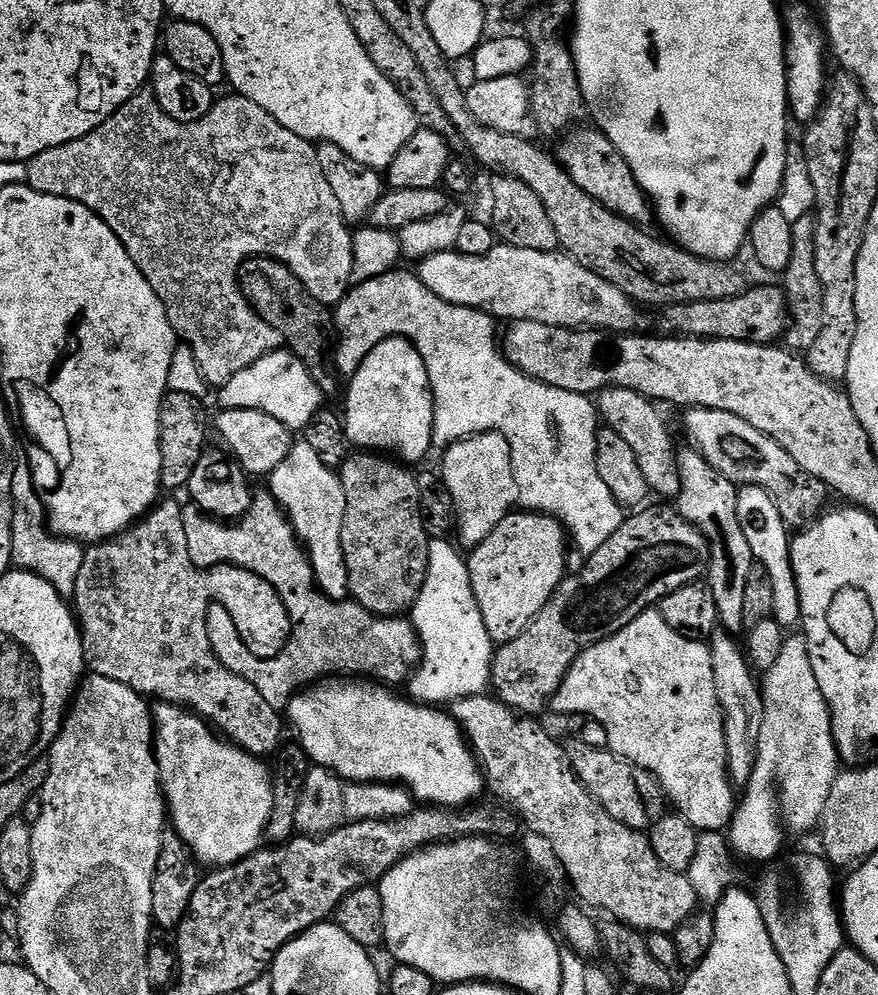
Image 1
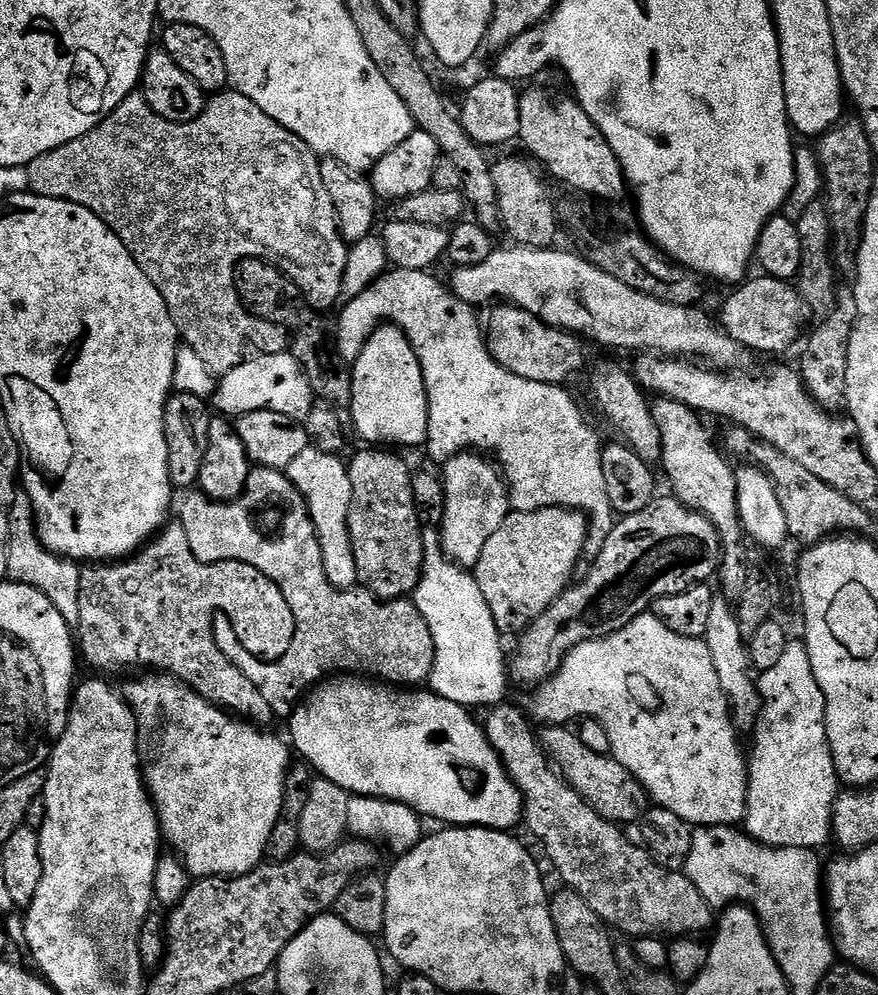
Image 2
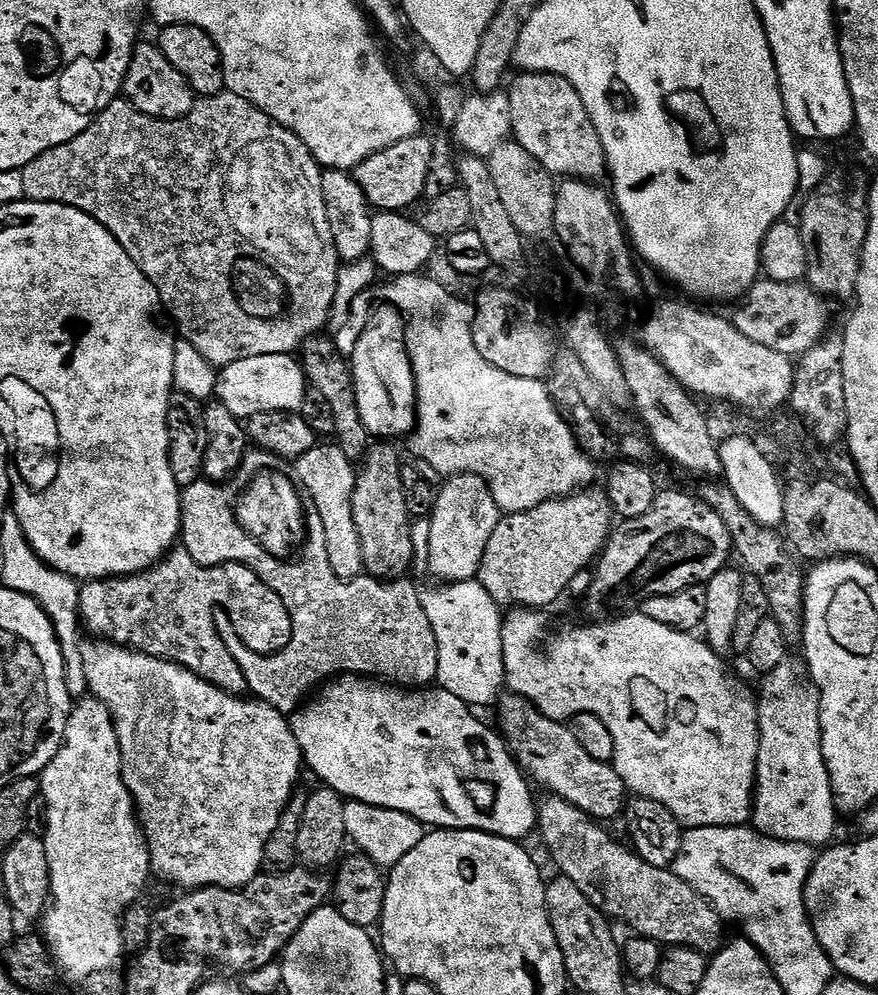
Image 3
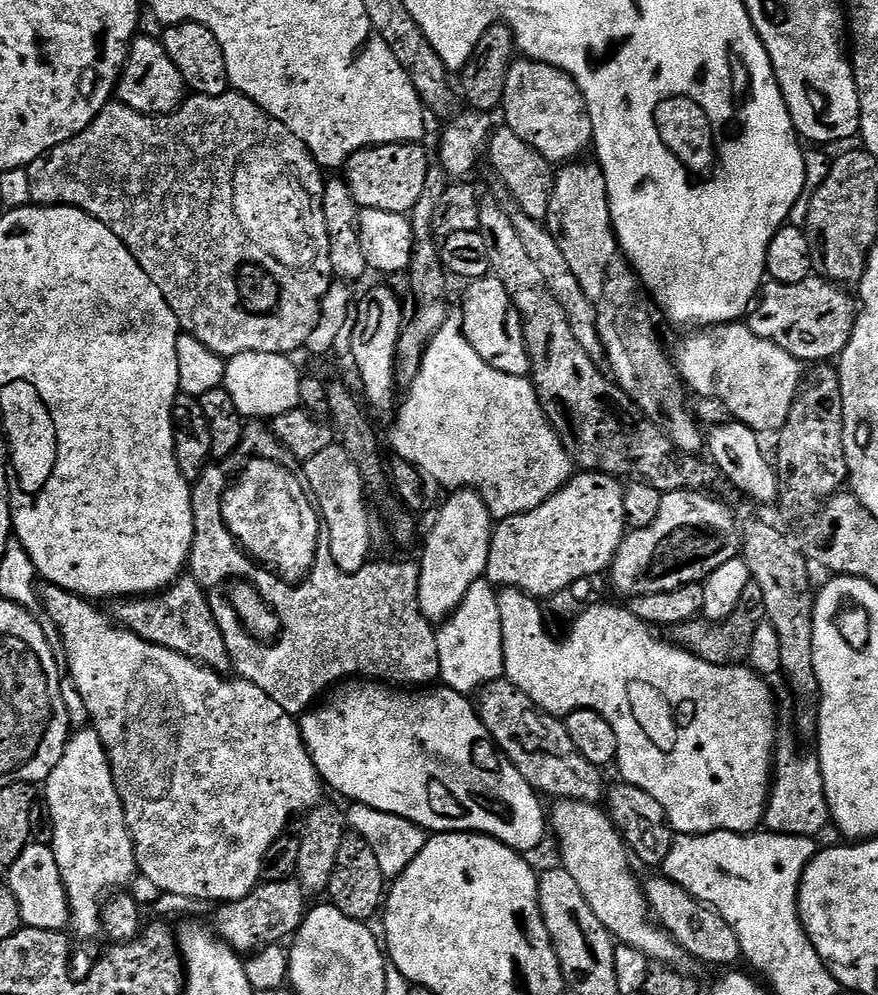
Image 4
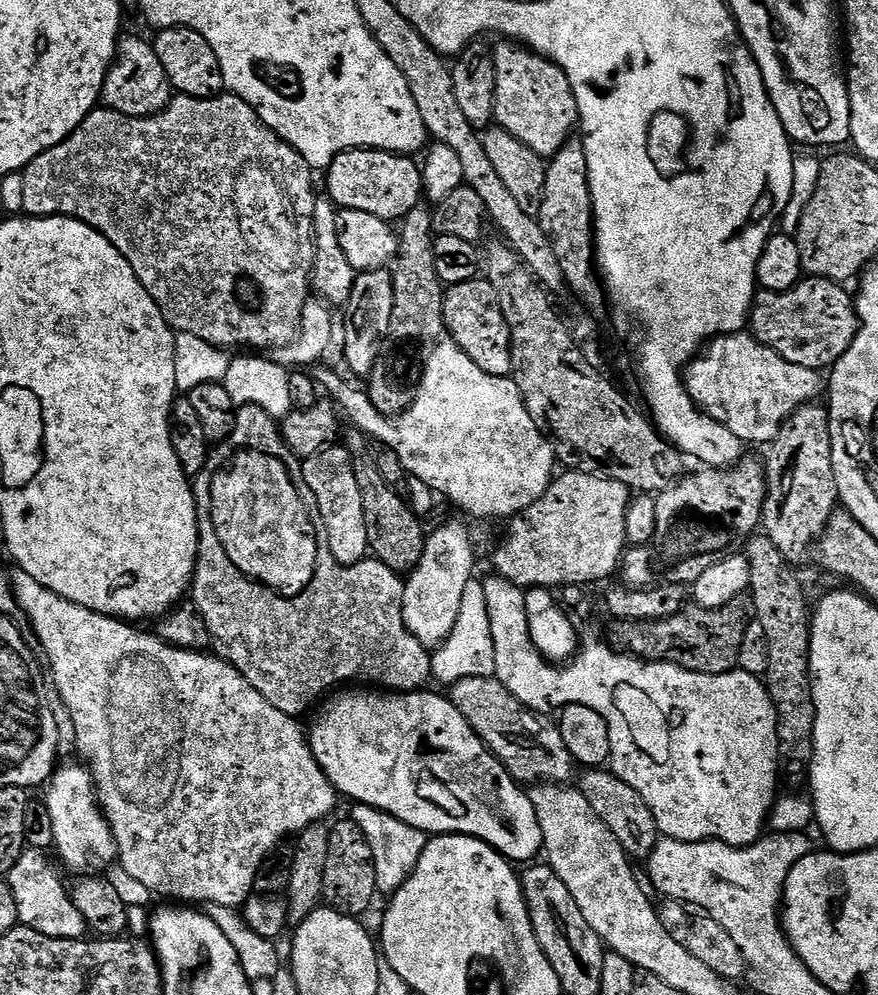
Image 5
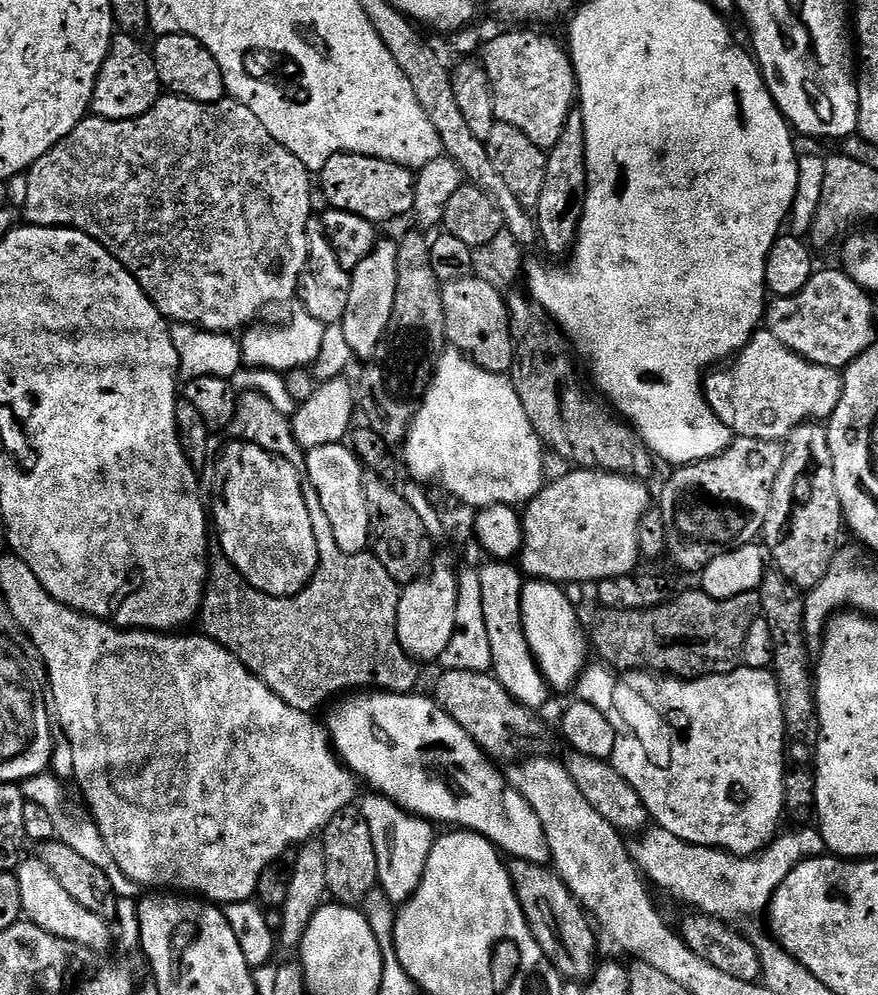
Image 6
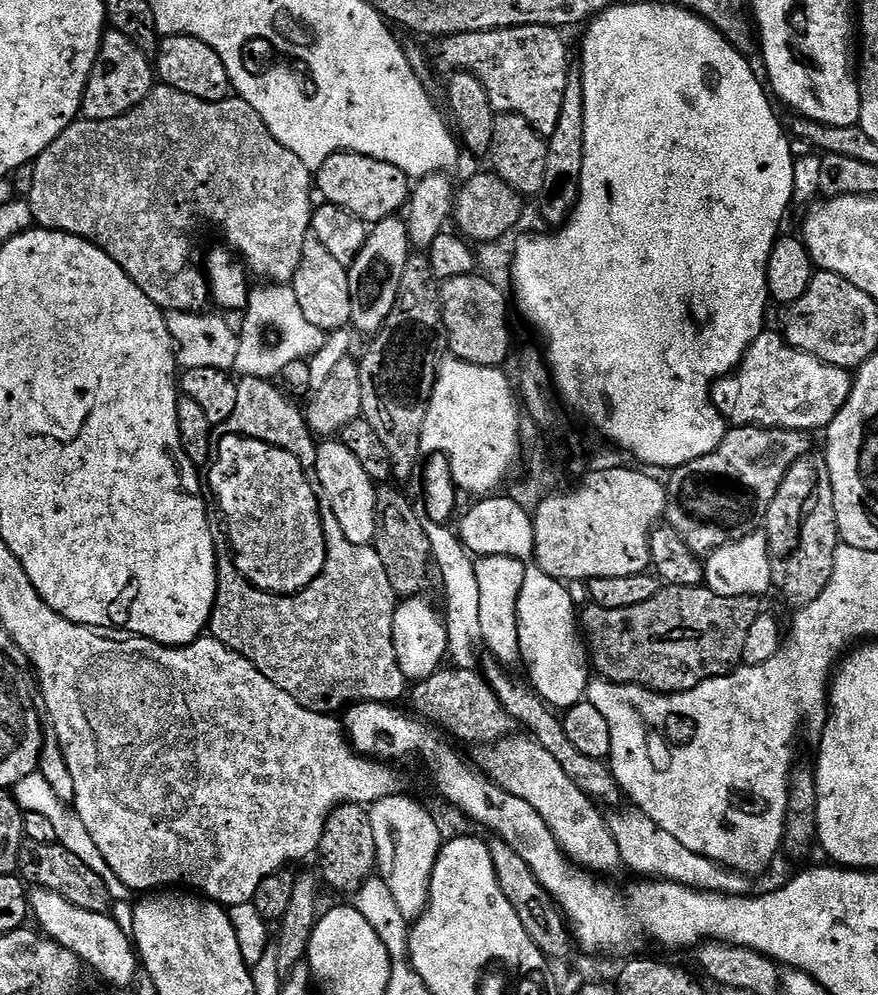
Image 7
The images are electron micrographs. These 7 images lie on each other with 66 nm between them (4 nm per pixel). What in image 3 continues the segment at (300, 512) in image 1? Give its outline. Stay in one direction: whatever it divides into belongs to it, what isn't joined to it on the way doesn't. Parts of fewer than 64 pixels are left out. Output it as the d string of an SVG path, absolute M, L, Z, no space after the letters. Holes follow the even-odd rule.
M320 442L309 452L302 454L302 458L294 462L294 468L295 479L299 481L307 495L308 492L312 495L312 500L316 503L316 512L320 515L319 523L326 534L330 566L334 566L334 574L338 574L338 578L343 580L358 578L364 572L364 559L362 542L354 524L352 509L357 473L354 462L340 449L339 444Z

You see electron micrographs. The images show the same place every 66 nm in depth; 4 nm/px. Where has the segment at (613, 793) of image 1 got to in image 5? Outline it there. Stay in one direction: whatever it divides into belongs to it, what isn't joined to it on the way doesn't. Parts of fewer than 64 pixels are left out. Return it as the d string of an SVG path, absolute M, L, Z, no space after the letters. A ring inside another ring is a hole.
M495 675L462 678L453 683L450 690L452 704L458 706L458 710L462 710L462 716L470 722L470 726L482 738L482 742L504 763L506 770L516 781L536 780L532 782L567 785L571 781L568 779L572 775L577 775L578 763L566 748L557 721L547 715L530 711L506 686L502 686L502 682L497 680Z

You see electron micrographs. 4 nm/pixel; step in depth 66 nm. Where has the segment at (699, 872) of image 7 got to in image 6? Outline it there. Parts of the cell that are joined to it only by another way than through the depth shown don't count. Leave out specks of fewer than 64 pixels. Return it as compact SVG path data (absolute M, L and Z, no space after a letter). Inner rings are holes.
M652 826L637 839L641 840L636 845L634 843L631 845L630 851L637 868L653 885L656 883L662 891L669 892L674 899L689 904L689 909L699 910L706 916L715 916L716 919L725 922L736 922L732 920L748 920L759 912L761 915L762 910L767 909L772 903L772 895L776 893L778 886L782 886L790 870L797 868L801 860L825 855L824 839L819 830L812 826L804 826L794 831L798 832L792 832L789 836L781 835L773 840L763 852L758 852L754 856L734 856L731 852L723 852L721 848L707 848L691 844L682 838L674 838L670 830Z

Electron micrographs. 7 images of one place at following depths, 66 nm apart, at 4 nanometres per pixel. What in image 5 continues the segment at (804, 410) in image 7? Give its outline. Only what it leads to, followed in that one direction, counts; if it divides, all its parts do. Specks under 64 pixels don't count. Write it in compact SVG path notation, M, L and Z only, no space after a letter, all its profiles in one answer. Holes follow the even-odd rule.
M743 331L734 332L731 336L718 336L711 341L706 351L697 355L687 369L686 383L688 393L697 405L712 414L720 408L723 423L745 445L752 446L771 445L786 421L799 408L817 399L820 376L817 369L798 366L782 358L782 354Z

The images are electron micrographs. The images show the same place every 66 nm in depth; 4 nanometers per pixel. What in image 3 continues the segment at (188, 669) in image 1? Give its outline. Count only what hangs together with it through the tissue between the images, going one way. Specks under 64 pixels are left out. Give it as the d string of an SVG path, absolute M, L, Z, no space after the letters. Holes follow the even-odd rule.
M173 550L156 565L146 572L140 573L139 576L121 576L111 580L90 580L81 587L80 590L80 615L83 623L86 625L87 631L93 632L93 637L99 638L104 642L114 644L123 644L129 648L135 648L138 652L145 652L151 656L158 657L159 660L172 660L176 664L189 668L195 676L200 676L206 682L210 682L214 686L218 686L223 692L233 694L244 694L249 691L248 679L246 674L242 674L242 666L238 666L238 662L234 658L234 654L230 654L230 650L226 646L226 642L222 642L222 634L220 633L220 624L216 620L216 596L224 596L232 588L232 580L227 576L223 567L207 568L198 562L194 562L194 558L190 558L190 554L186 550Z

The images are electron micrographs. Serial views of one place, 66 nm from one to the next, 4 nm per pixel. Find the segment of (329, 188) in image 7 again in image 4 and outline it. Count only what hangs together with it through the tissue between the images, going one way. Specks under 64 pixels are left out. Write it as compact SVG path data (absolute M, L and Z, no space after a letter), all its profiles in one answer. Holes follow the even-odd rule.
M423 143L378 144L355 152L346 165L348 195L357 208L411 213L413 206L426 186L426 174L430 167Z

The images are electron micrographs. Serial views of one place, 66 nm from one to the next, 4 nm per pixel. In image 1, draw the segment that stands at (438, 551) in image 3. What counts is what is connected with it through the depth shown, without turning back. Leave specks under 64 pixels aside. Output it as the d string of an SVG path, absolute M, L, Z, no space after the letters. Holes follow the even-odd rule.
M484 432L469 440L449 444L444 456L444 485L450 490L450 498L456 503L455 531L468 550L480 545L510 515L518 504L520 491L514 478L512 451L506 438L497 432Z

